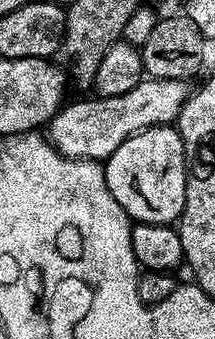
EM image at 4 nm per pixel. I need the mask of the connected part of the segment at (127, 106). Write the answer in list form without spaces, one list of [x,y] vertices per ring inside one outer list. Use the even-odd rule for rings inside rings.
[[[143,78],[128,94],[119,96],[98,96],[94,100],[78,100],[75,104],[67,103],[50,119],[48,139],[61,156],[70,160],[96,160],[105,162],[106,159],[130,136],[143,132],[145,128],[155,128],[157,124],[173,125],[177,121],[180,110],[188,95],[188,84],[185,80],[151,80]]]

